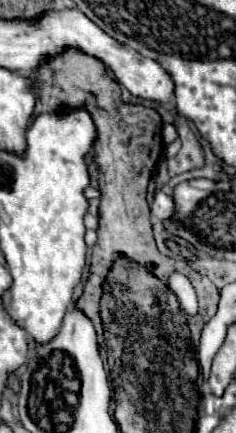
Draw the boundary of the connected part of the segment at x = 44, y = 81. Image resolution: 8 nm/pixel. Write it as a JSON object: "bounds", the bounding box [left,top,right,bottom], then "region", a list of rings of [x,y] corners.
{"bounds":[33,49,219,343],"region":[[[67,49],[59,57],[53,57],[47,61],[47,65],[41,65],[41,69],[33,75],[33,83],[39,89],[39,99],[45,107],[45,111],[61,113],[65,109],[87,109],[93,117],[97,139],[93,143],[93,159],[97,163],[97,177],[99,177],[99,227],[97,227],[97,243],[93,245],[91,253],[91,275],[85,283],[85,291],[81,299],[77,301],[79,309],[87,313],[95,321],[97,335],[101,339],[101,319],[99,319],[99,299],[101,299],[101,285],[111,269],[111,261],[119,253],[125,253],[139,265],[151,269],[155,277],[161,281],[167,281],[173,271],[183,273],[191,279],[197,297],[199,297],[199,311],[197,315],[189,317],[189,329],[193,333],[193,343],[199,343],[199,335],[203,325],[215,315],[217,303],[219,303],[219,291],[213,285],[213,281],[189,267],[185,261],[175,261],[171,257],[165,257],[155,247],[151,221],[149,221],[149,207],[145,201],[147,183],[153,175],[153,169],[157,161],[163,155],[163,139],[161,139],[161,117],[157,111],[137,105],[123,105],[121,101],[121,89],[113,77],[109,77],[105,65],[95,59],[87,57],[85,53],[79,53],[77,49]]]}

